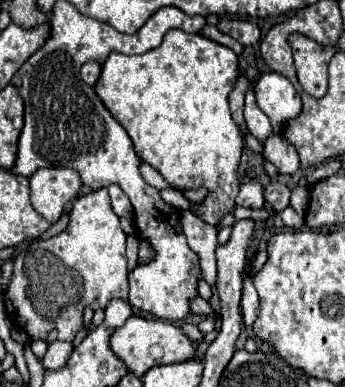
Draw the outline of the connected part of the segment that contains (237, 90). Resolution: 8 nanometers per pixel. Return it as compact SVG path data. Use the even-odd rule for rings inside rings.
M239 74L237 84L233 86L233 90L231 90L231 94L229 94L229 108L231 108L233 120L235 120L235 124L239 126L243 138L249 134L247 124L245 124L245 118L243 118L243 102L245 102L245 92L247 92L247 88L249 88L247 76L245 76L245 74Z

